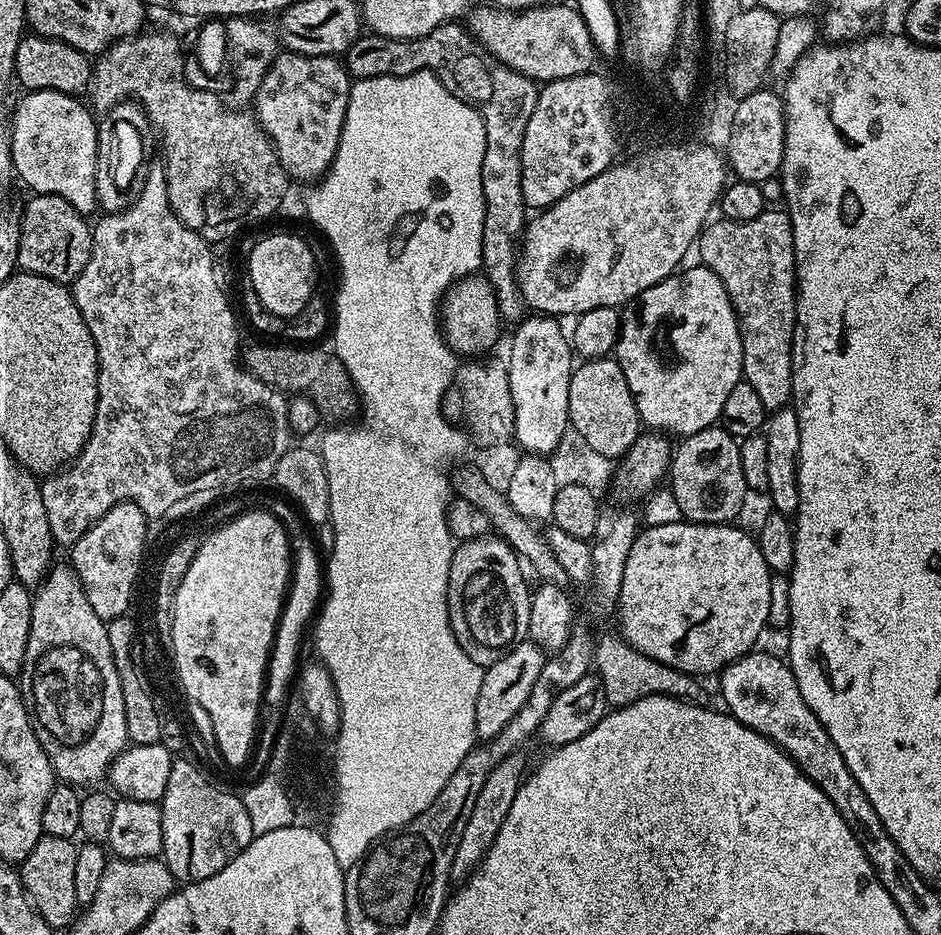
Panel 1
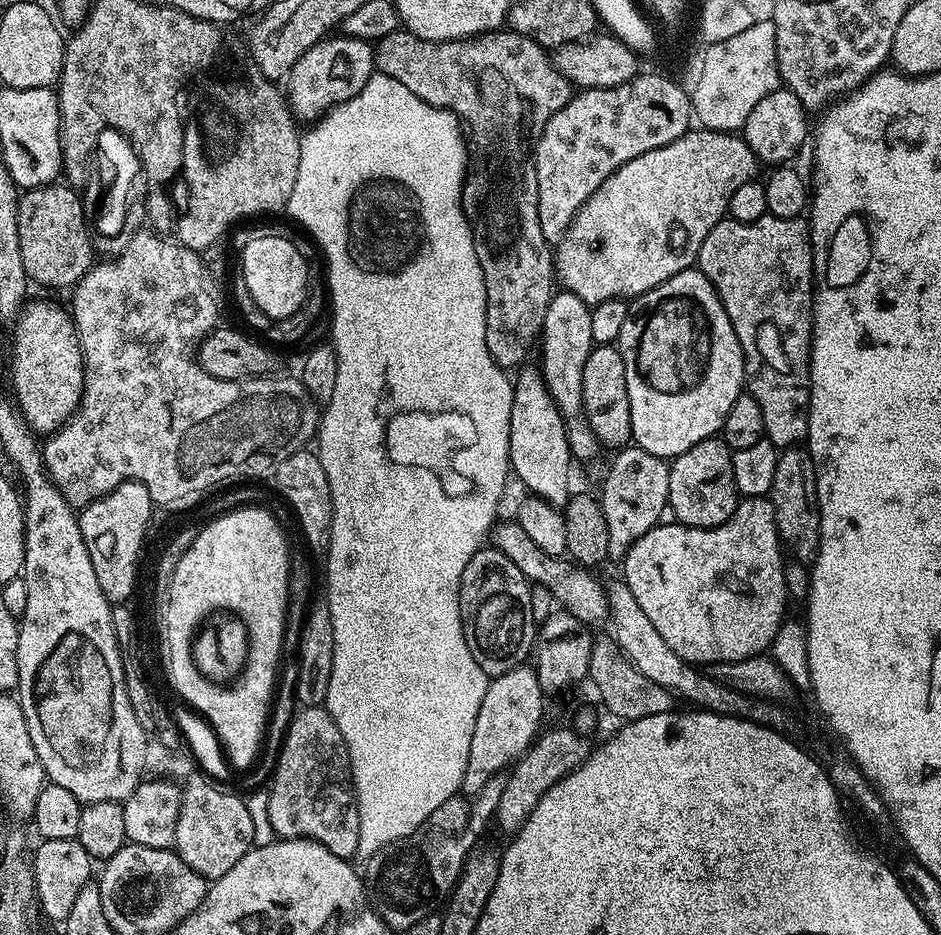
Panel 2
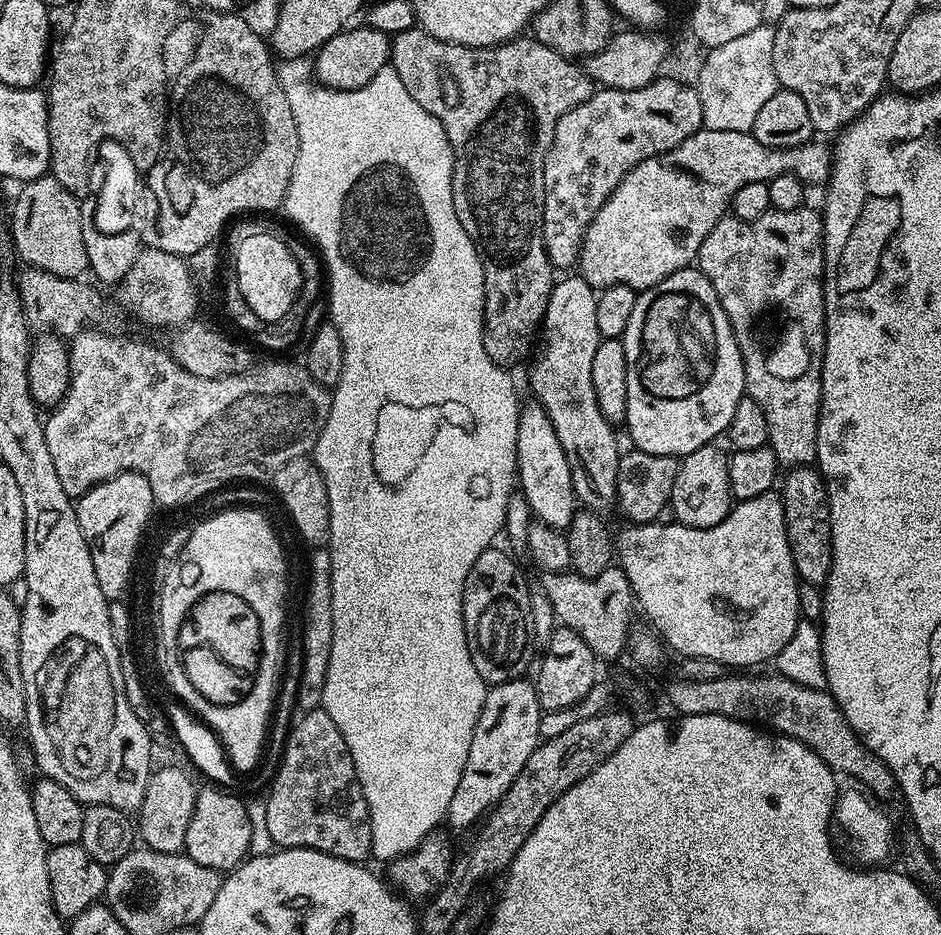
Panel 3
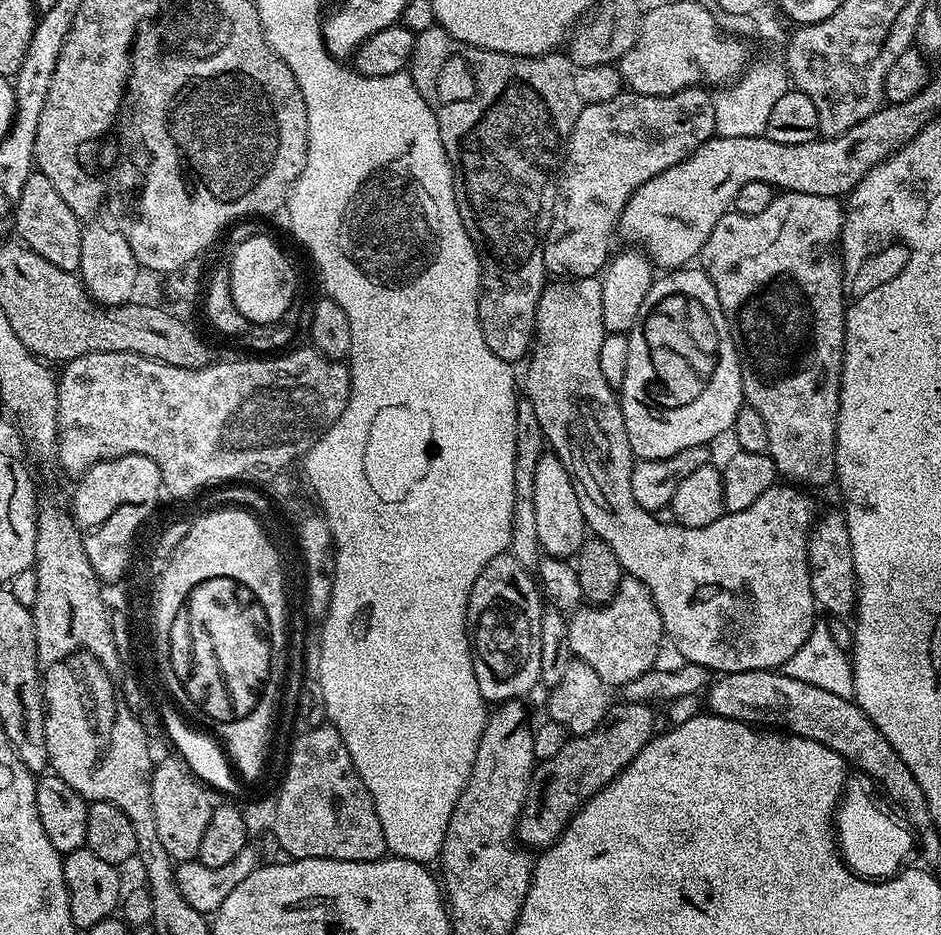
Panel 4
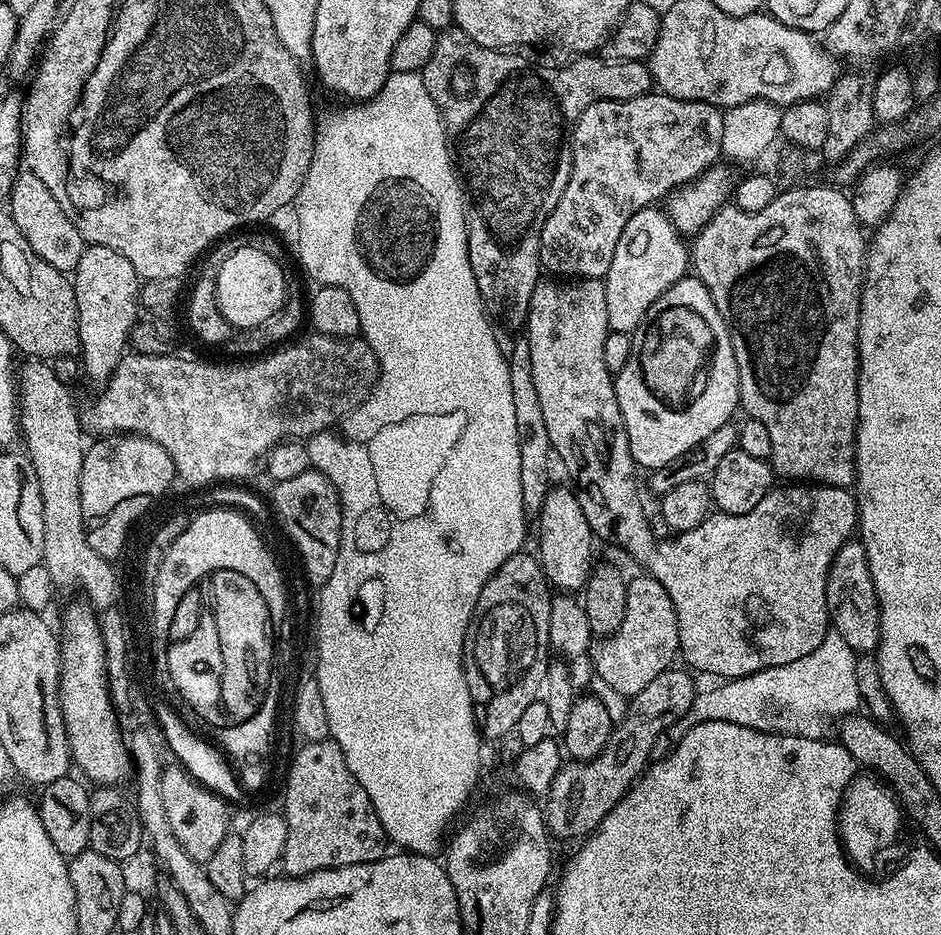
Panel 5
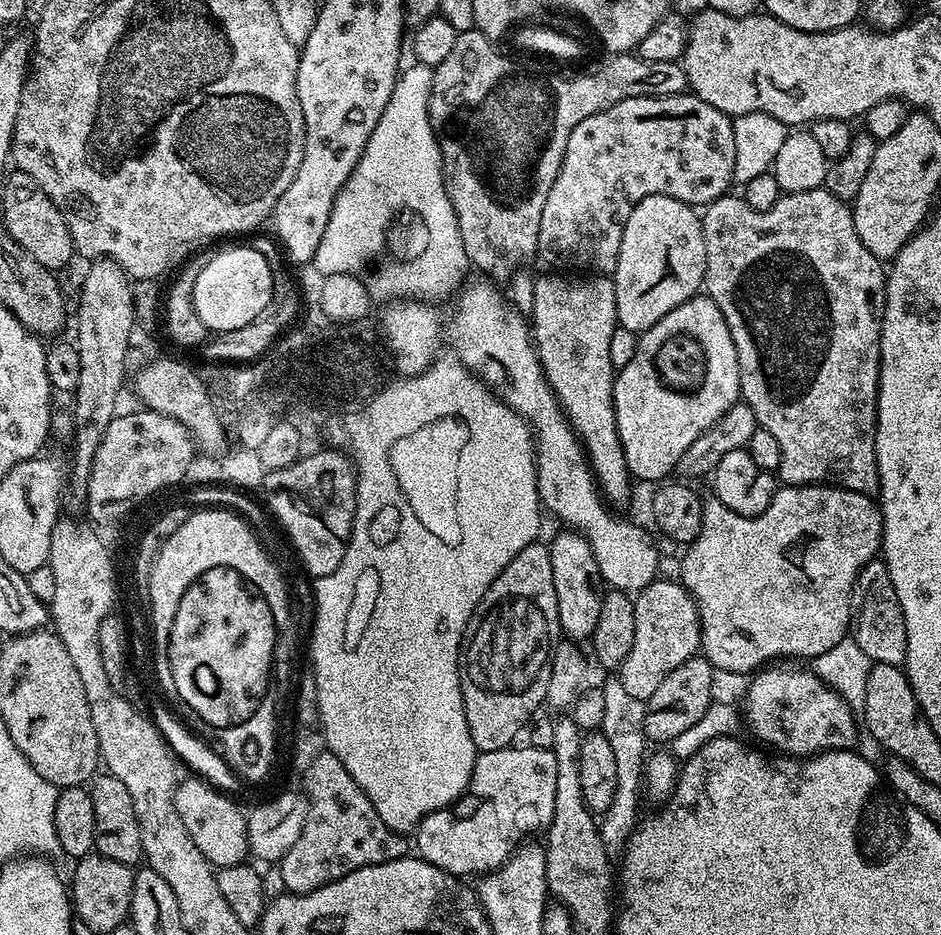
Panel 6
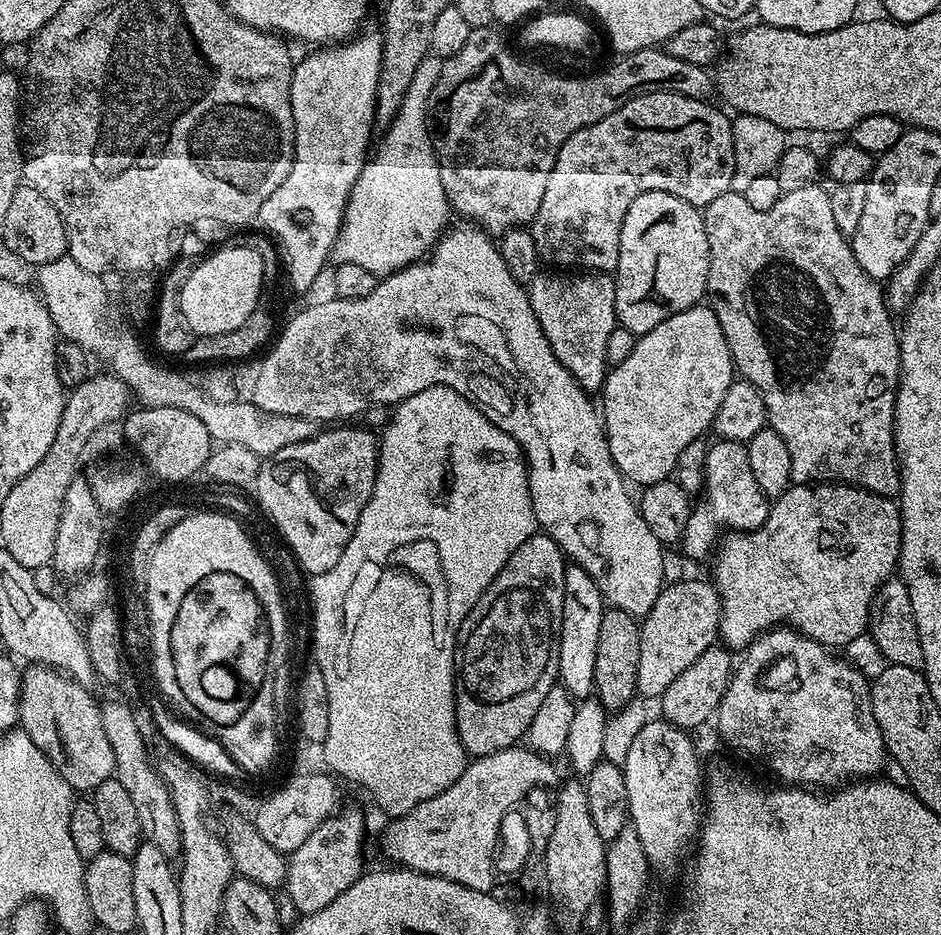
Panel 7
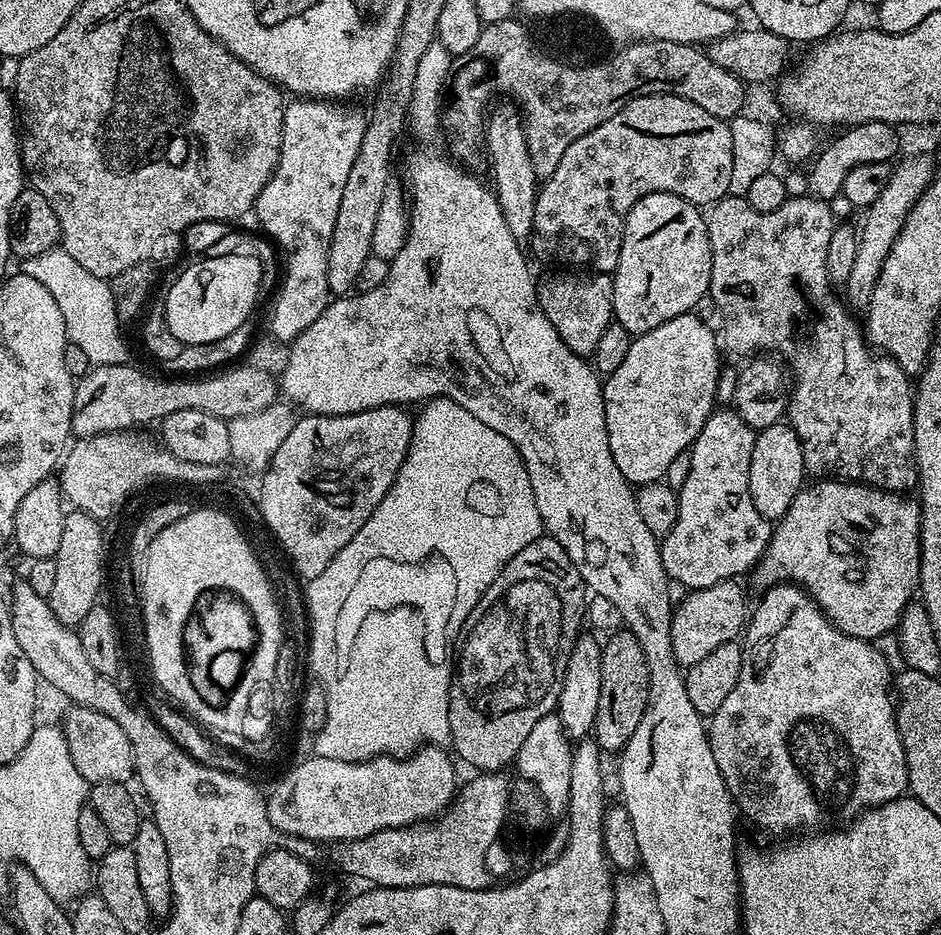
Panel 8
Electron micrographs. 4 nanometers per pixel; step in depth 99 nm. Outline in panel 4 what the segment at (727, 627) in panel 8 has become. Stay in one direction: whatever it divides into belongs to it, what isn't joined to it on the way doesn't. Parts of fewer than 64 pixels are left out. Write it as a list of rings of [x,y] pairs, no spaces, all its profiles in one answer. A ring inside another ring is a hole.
[[[625,575],[621,579],[614,598],[608,604],[581,606],[567,617],[566,623],[569,653],[575,659],[586,662],[586,666],[590,666],[590,670],[594,670],[598,678],[602,678],[605,686],[613,686],[612,684],[631,686],[634,678],[652,671],[659,661],[656,659],[660,656],[660,643],[665,643],[666,640],[662,614],[658,614],[658,606],[654,606],[650,590],[641,580],[630,575]]]

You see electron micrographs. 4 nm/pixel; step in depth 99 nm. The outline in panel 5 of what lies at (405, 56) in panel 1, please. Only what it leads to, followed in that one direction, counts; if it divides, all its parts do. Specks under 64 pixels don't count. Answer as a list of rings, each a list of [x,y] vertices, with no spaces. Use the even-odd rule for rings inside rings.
[[[455,26],[439,33],[434,46],[434,54],[430,54],[430,62],[426,62],[422,79],[426,82],[426,90],[430,90],[430,98],[438,106],[440,115],[444,117],[444,132],[448,135],[450,151],[466,193],[466,211],[468,213],[468,257],[470,270],[474,270],[474,278],[478,282],[480,297],[484,300],[485,309],[506,328],[514,330],[525,325],[528,318],[530,298],[534,294],[534,286],[542,279],[542,265],[540,263],[540,235],[542,226],[547,222],[548,215],[558,206],[558,198],[562,198],[562,190],[566,190],[566,182],[570,178],[572,169],[572,131],[582,118],[582,114],[594,102],[603,100],[629,100],[639,96],[649,95],[653,91],[652,71],[648,69],[644,60],[609,60],[596,54],[584,54],[579,58],[572,58],[565,68],[544,68],[539,72],[528,60],[523,60],[520,54],[513,54],[508,50],[497,50],[478,46],[462,29]]]

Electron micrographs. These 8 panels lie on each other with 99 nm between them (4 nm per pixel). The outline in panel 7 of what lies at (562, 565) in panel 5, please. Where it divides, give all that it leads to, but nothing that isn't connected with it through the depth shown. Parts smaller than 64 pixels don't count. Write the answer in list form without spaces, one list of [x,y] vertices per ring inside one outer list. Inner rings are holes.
[[[569,563],[564,569],[564,605],[562,606],[562,634],[558,646],[558,680],[574,698],[588,698],[596,686],[598,662],[598,633],[606,611],[606,601],[594,578],[582,566]]]

